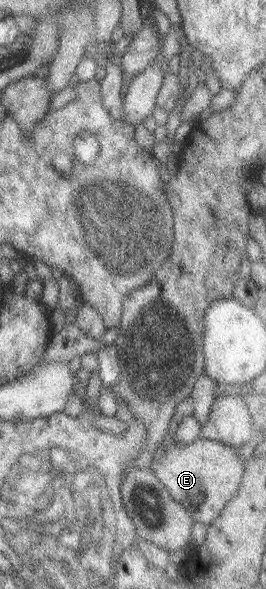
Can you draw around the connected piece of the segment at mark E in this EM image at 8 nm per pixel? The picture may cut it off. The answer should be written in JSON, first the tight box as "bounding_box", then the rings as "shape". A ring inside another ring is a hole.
{"bounding_box":[150,437,244,526],"shape":[[[198,437],[189,444],[167,445],[150,469],[170,497],[187,509],[191,520],[207,526],[237,492],[244,466],[238,460],[236,448]]]}

